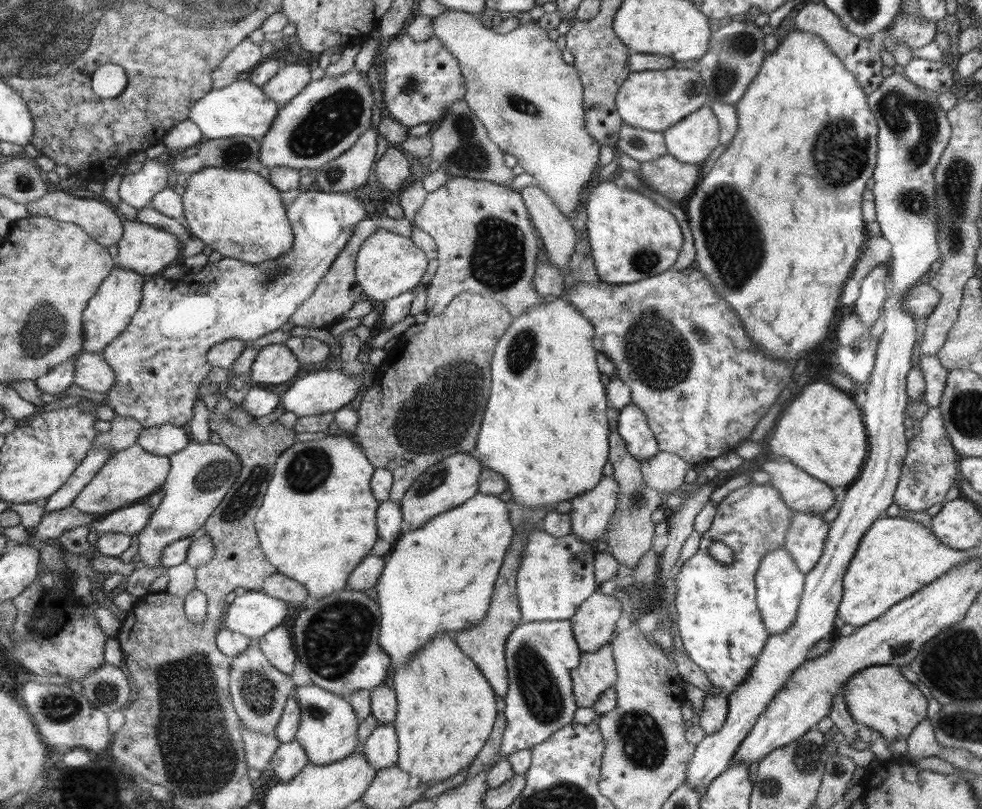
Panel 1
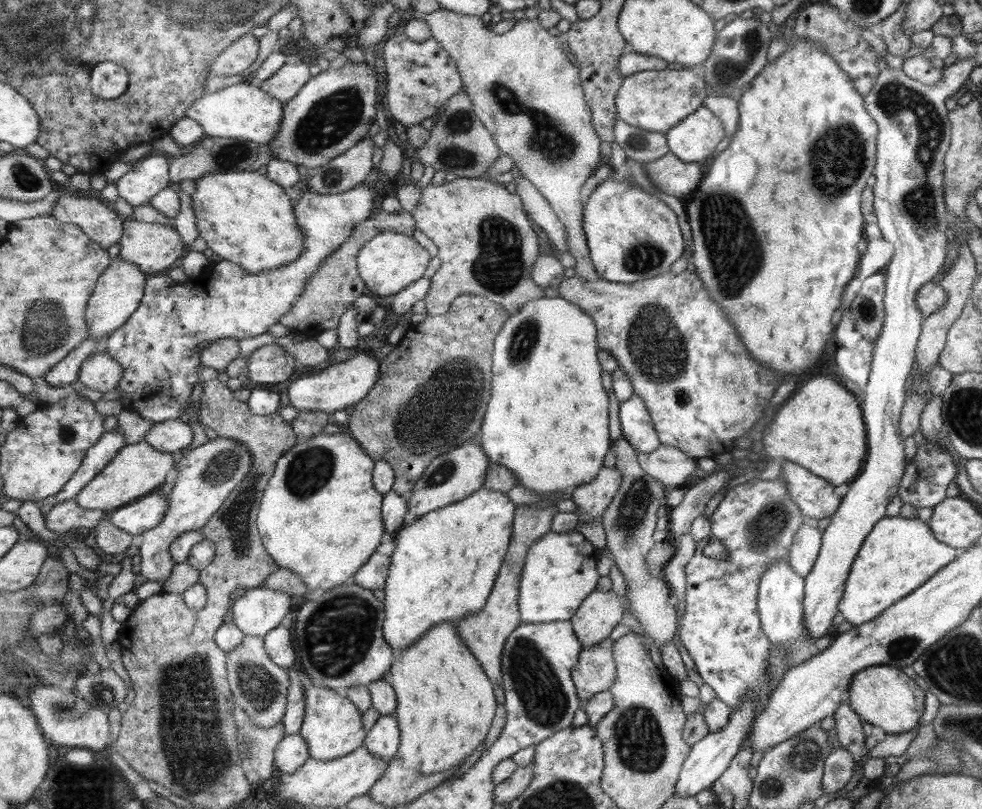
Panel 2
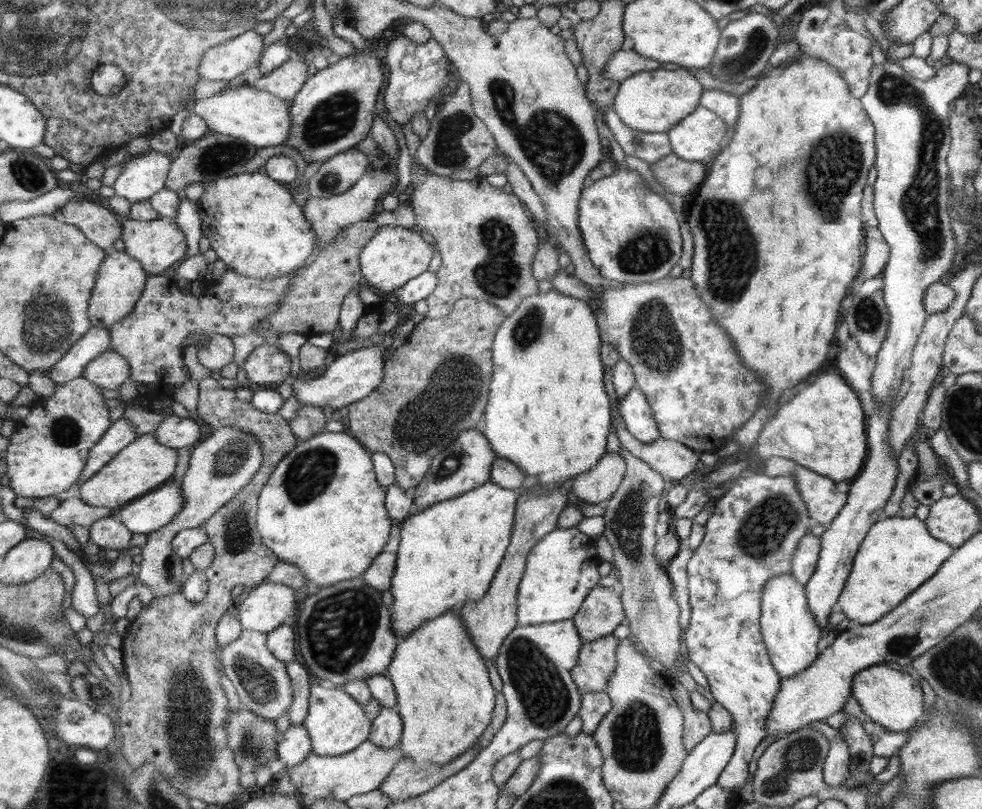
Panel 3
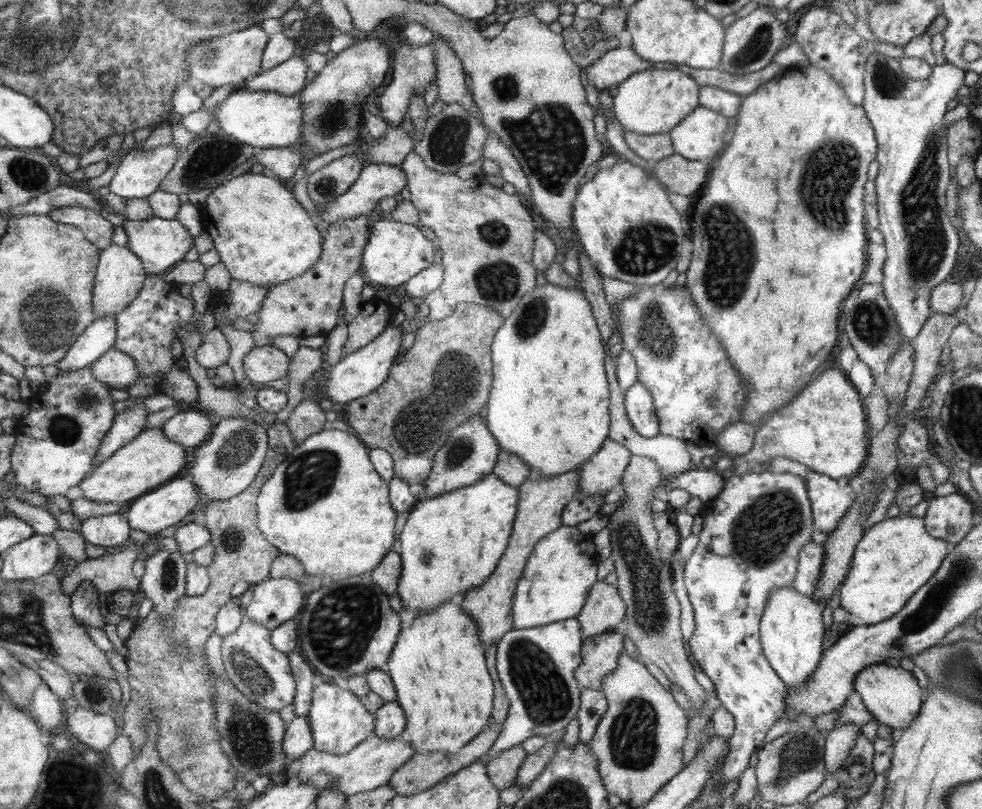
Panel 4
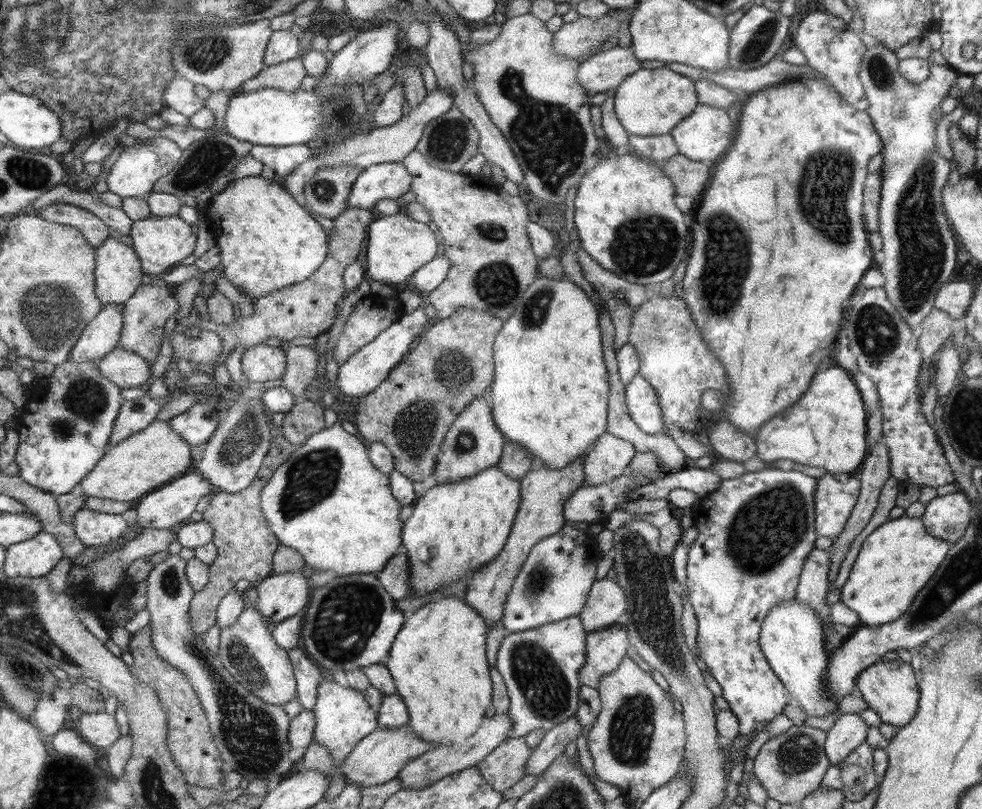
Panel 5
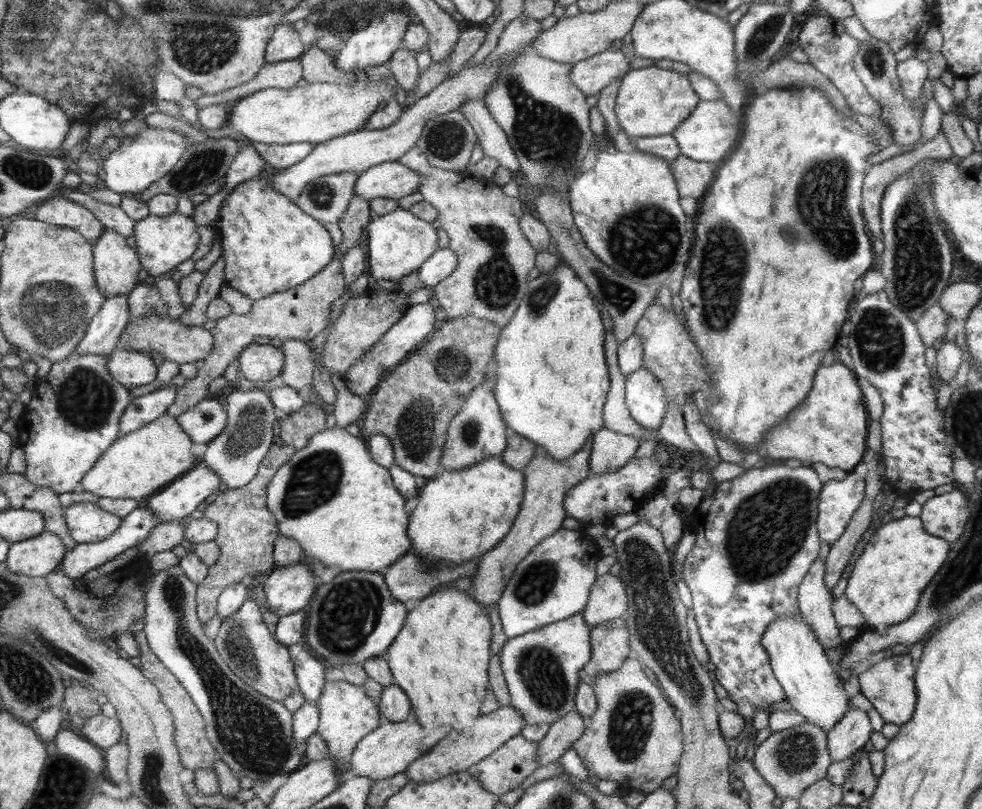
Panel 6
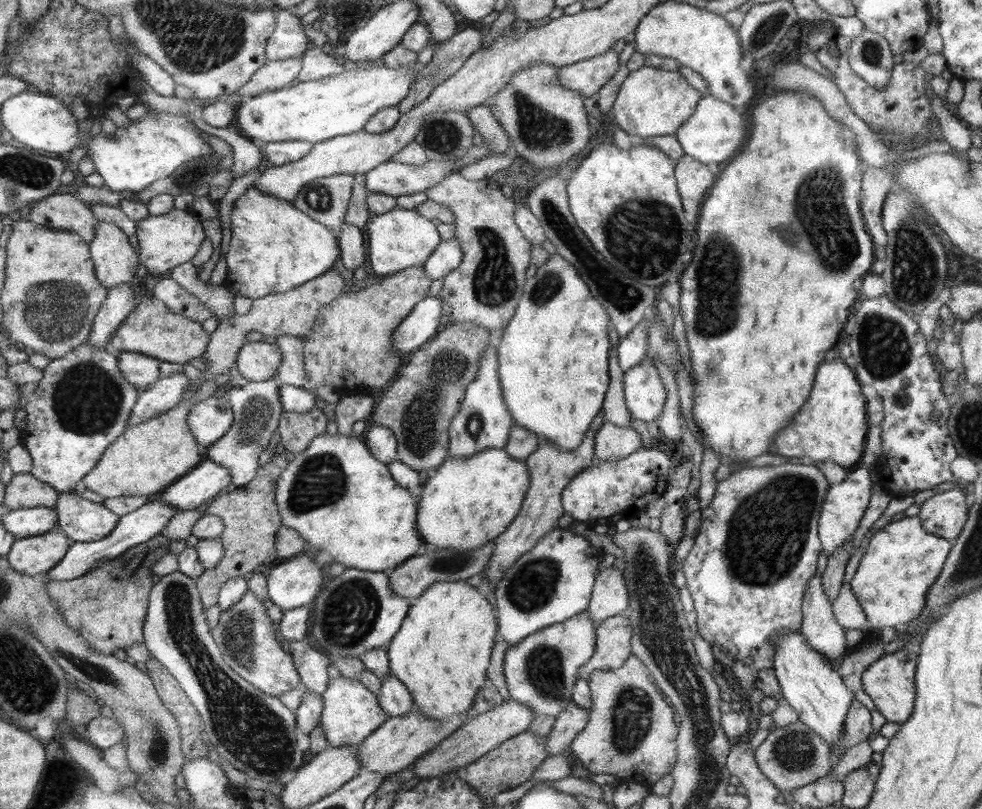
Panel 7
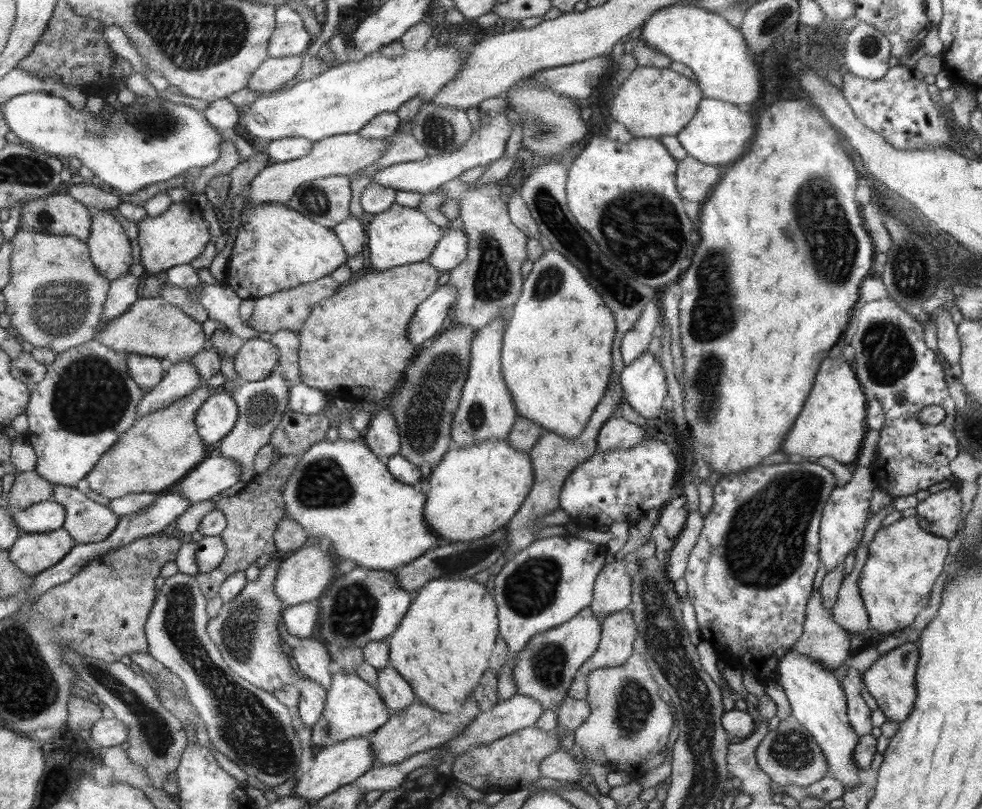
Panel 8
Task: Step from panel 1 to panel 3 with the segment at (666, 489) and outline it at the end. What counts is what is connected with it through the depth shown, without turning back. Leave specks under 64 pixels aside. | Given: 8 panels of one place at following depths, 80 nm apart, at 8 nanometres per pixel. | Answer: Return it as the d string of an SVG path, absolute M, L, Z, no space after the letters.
M620 398L614 405L618 408L614 414L618 417L617 435L622 449L630 451L636 458L647 462L656 472L676 482L695 470L699 454L691 448L662 437L650 444L644 444L627 432L626 425L619 413L619 400Z

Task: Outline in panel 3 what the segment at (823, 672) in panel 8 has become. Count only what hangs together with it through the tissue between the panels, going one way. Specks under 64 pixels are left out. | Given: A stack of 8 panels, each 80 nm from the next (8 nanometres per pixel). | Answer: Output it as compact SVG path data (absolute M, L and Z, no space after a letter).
M780 573L764 584L760 626L768 658L781 678L796 676L817 660L817 645L826 631L816 625L805 588L794 580L794 575Z

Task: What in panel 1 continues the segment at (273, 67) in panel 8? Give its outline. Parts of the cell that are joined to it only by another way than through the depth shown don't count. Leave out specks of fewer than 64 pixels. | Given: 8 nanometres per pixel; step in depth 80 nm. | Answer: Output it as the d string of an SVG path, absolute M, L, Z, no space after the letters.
M293 63L285 66L283 69L278 71L261 89L264 94L268 96L274 103L278 104L278 109L282 109L283 106L293 100L295 96L298 96L307 84L311 81L311 70L308 66Z

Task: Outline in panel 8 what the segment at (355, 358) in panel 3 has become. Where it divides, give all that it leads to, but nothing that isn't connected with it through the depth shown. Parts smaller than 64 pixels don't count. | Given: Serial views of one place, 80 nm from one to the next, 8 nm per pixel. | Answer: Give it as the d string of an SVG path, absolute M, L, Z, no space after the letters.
M451 284L440 285L424 302L421 302L410 319L407 338L421 347L428 338L436 337L446 320L451 317L456 300L456 289Z

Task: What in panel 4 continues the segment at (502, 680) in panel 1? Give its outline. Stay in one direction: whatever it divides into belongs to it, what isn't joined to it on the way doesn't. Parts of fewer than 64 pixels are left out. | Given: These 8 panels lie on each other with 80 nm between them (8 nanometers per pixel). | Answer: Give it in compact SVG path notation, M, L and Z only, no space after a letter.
M579 470L564 472L558 476L541 476L536 481L524 481L519 489L517 513L513 522L508 546L498 561L495 571L478 586L464 596L461 606L468 617L478 623L479 637L486 646L498 644L499 640L512 628L512 599L518 580L525 569L527 558L536 543L543 536L554 532L562 525L561 514L564 507L578 494Z

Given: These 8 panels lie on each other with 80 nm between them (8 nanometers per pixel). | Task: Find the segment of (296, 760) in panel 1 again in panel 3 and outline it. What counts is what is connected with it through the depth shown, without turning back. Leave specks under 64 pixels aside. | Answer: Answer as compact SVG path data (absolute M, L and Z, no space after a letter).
M302 725L288 726L278 738L277 756L286 763L286 770L300 764L311 753L311 738Z

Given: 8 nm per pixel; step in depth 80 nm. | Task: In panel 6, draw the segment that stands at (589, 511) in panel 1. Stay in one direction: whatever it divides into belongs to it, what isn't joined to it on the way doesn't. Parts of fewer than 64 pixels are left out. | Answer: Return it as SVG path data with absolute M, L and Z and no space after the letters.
M603 426L592 436L589 472L598 475L622 468L635 457L640 445L633 436Z

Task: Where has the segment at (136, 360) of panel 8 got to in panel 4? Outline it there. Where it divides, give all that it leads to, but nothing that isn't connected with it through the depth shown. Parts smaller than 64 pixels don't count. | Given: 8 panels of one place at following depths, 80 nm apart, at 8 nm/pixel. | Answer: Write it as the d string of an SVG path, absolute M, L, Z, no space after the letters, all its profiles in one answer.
M114 348L94 361L91 369L96 380L114 389L128 388L141 379L136 361L125 352Z

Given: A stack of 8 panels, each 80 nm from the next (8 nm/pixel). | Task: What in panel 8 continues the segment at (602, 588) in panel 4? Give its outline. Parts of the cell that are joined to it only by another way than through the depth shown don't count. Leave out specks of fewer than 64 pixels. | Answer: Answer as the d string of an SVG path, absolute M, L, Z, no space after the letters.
M618 555L606 563L596 577L590 606L594 617L602 620L631 607L633 562Z

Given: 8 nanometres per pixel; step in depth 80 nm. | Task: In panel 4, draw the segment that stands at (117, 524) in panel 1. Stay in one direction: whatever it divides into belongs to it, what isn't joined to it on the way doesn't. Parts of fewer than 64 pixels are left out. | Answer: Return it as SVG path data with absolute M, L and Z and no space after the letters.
M184 473L170 480L168 483L139 496L131 502L130 508L128 508L128 511L124 515L128 519L128 524L134 530L158 533L168 528L168 526L174 526L186 514L192 512L197 502L200 501L200 497L201 492L199 492L199 488Z

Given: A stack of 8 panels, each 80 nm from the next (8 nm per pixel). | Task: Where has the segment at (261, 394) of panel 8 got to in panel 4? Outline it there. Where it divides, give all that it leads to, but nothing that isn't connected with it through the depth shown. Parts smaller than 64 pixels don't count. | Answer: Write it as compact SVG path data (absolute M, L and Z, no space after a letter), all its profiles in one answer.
M231 416L216 420L208 438L197 448L190 450L190 465L185 474L199 488L200 501L195 505L194 513L201 516L210 500L228 500L244 492L256 478L268 450L267 430L261 422Z

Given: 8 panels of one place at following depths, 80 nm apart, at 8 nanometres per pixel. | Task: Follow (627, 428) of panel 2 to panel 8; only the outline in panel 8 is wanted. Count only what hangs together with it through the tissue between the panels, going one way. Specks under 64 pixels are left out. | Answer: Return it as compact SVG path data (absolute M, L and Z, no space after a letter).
M648 351L643 352L632 364L626 365L619 376L624 391L623 400L645 419L654 418L663 413L662 404L667 396L666 376L662 365Z

